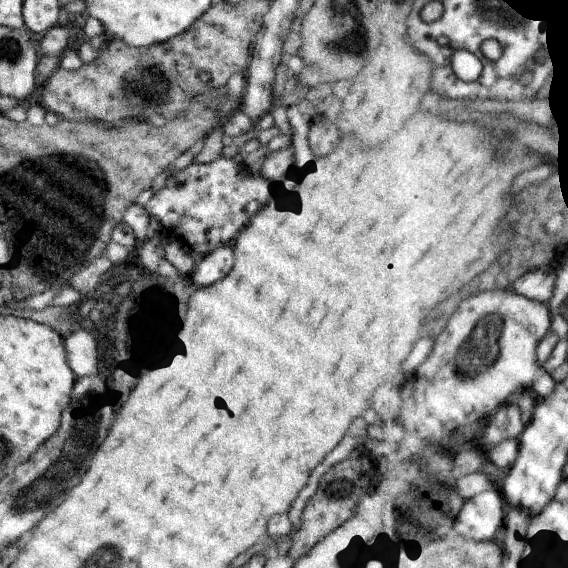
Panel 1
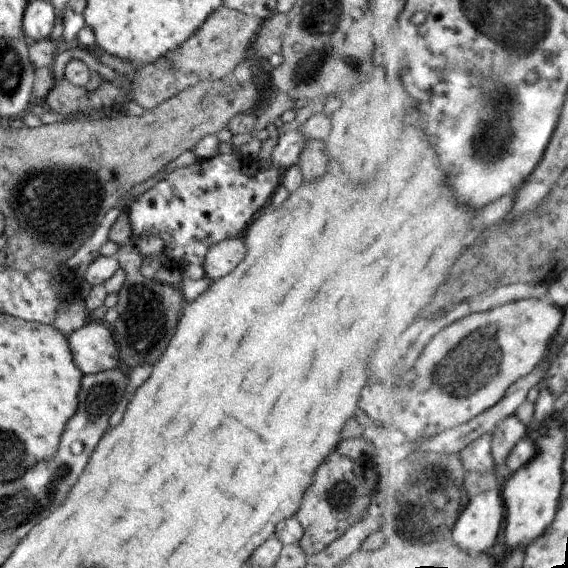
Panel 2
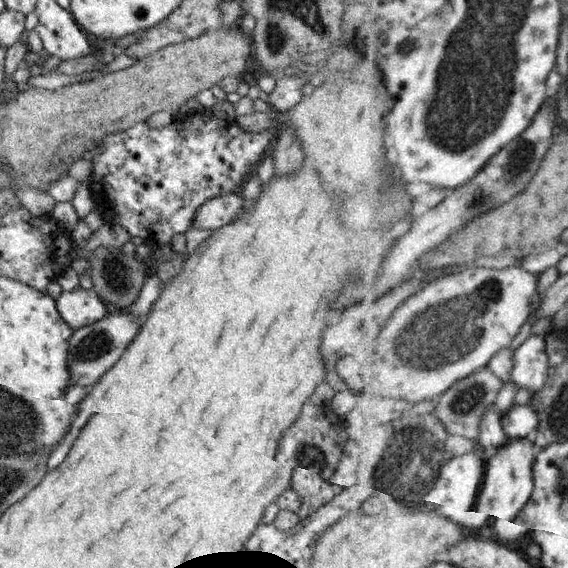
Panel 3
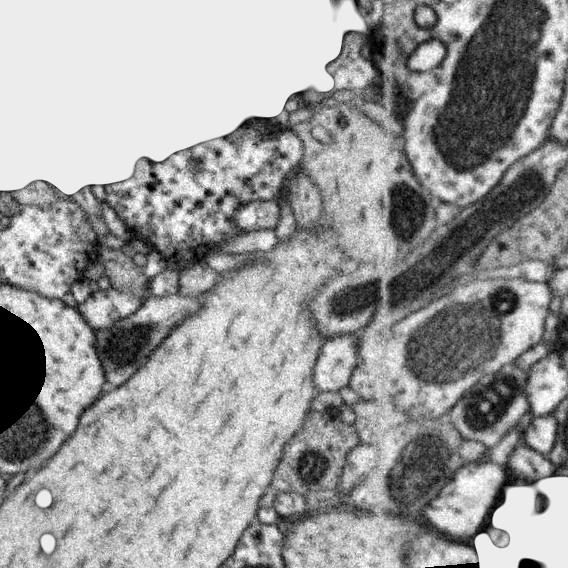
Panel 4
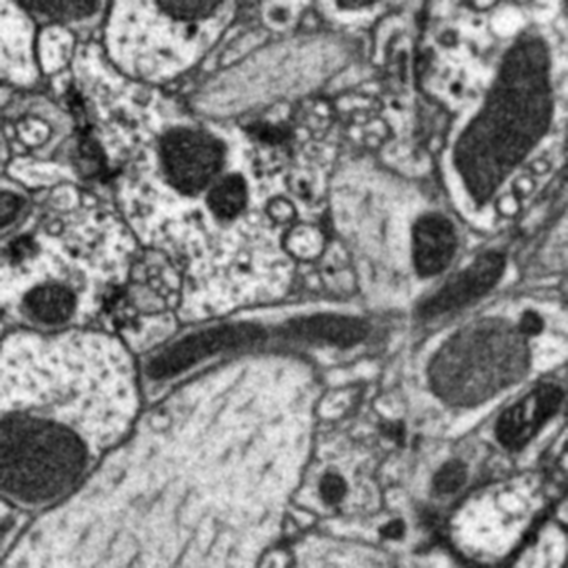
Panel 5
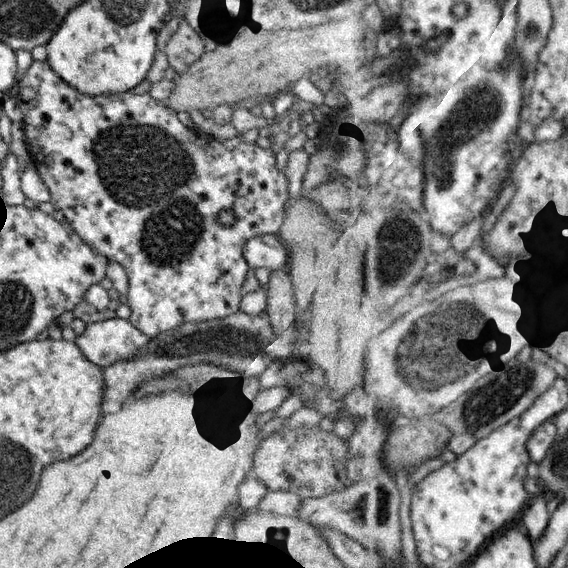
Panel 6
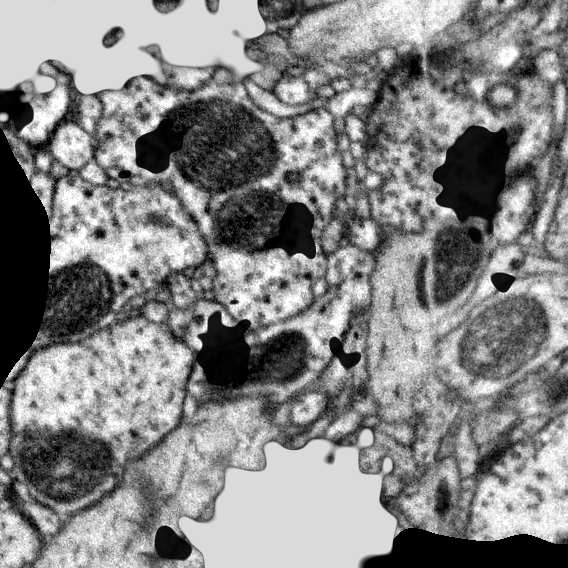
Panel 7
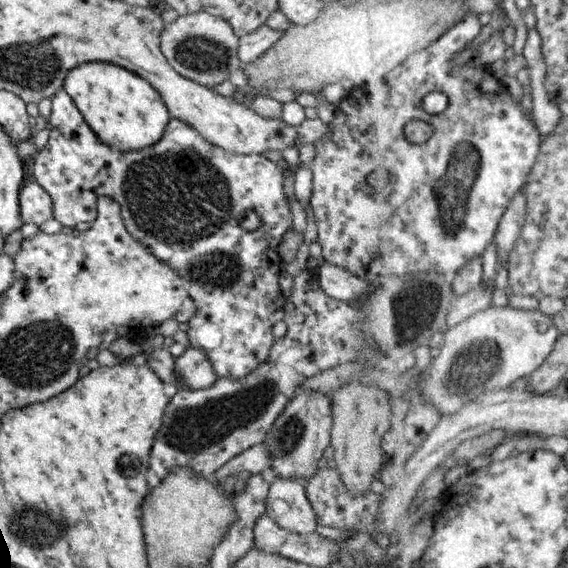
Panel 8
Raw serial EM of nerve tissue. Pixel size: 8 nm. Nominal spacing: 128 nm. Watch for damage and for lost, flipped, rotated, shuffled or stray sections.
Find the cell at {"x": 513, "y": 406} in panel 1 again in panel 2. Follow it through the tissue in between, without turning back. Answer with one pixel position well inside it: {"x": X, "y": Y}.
{"x": 512, "y": 431}

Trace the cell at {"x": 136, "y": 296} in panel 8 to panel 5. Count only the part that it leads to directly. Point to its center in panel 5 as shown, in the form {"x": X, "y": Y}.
{"x": 51, "y": 283}

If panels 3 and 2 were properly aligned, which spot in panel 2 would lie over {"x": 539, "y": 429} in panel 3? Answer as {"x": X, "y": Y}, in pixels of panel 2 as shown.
{"x": 561, "y": 463}

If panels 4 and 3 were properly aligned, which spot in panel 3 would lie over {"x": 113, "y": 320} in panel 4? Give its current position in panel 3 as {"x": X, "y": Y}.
{"x": 98, "y": 316}

